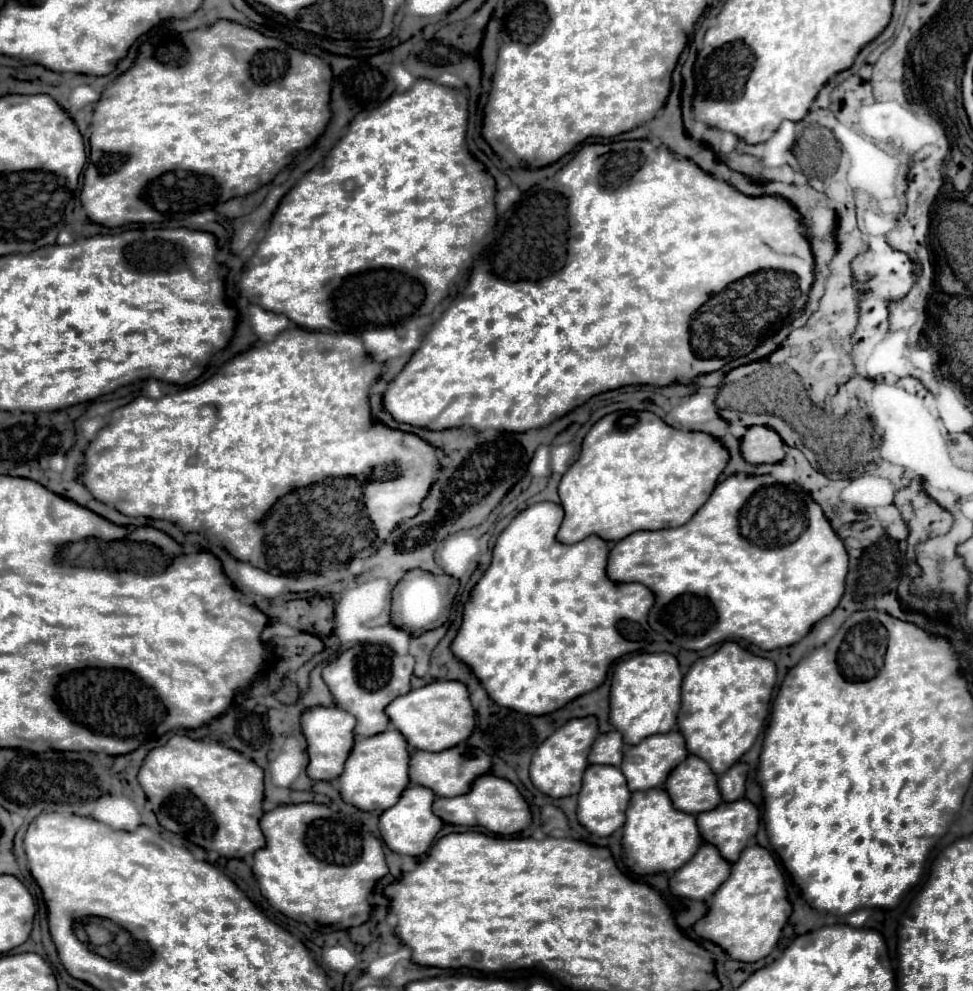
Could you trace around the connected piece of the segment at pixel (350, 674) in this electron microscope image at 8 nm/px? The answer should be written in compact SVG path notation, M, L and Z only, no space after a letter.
M362 645L344 651L336 661L324 667L322 677L330 687L336 705L356 717L354 733L358 737L378 735L378 731L386 731L390 719L386 719L386 707L400 695L410 691L410 679L414 673L414 657L412 655L396 655L392 649L384 645Z

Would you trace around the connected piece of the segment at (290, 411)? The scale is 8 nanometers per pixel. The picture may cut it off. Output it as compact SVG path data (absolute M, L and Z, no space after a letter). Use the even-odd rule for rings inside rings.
M298 327L286 329L274 341L264 343L260 347L250 349L244 355L234 357L232 363L222 367L212 379L204 381L202 385L178 391L174 395L166 395L162 399L138 397L130 405L116 409L112 413L112 421L104 429L100 429L98 437L86 449L84 471L80 477L84 485L88 487L88 491L98 501L114 505L120 513L132 515L132 517L146 515L152 519L166 519L170 523L176 523L182 531L196 531L200 535L218 535L218 539L226 545L226 549L238 561L256 565L258 569L264 569L272 575L298 577L304 573L324 573L332 565L352 561L354 553L360 551L358 539L364 539L364 535L358 535L358 533L364 533L364 527L370 529L370 521L366 519L366 509L370 513L370 520L377 533L373 540L374 543L363 550L364 553L369 554L380 548L402 521L412 519L414 515L418 515L418 511L422 511L422 499L426 499L426 495L430 493L430 487L434 485L442 469L442 451L438 451L438 447L430 447L430 443L426 443L418 435L412 435L400 429L390 429L382 423L374 423L372 411L370 411L370 387L382 375L382 369L384 369L382 363L368 357L368 351L358 335L314 333L314 331L304 331ZM370 471L372 471L370 477L390 480L366 480L364 475L368 475Z

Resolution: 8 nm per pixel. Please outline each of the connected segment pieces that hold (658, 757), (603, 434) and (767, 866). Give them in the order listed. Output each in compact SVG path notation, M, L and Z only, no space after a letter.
M672 729L662 735L652 735L638 745L628 745L624 749L624 761L620 769L626 775L630 791L648 791L666 783L666 775L670 775L670 771L674 771L674 767L678 767L678 763L682 763L686 755L688 751L686 751L686 741L682 739L682 733L678 729Z
M650 411L610 413L594 423L594 427L584 437L578 461L574 461L562 475L558 493L566 515L558 531L558 541L578 543L588 535L600 535L602 539L616 543L636 531L680 527L694 517L694 511L698 511L702 503L706 503L710 491L716 487L720 473L726 469L728 459L728 449L714 435L672 429Z
M750 845L732 865L728 881L714 893L706 917L700 919L694 929L700 937L718 943L734 959L760 961L776 947L790 915L792 903L788 899L784 873L768 849Z

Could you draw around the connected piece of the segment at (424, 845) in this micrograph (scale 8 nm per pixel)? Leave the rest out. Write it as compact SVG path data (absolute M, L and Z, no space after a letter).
M414 785L414 787L408 787L402 793L400 801L394 807L390 807L388 811L382 813L382 817L380 817L380 833L382 833L382 839L386 841L386 845L392 851L396 851L400 855L420 857L430 849L434 837L444 827L442 819L438 819L438 815L434 815L434 811L432 811L434 799L436 799L434 791L426 791L426 787Z

